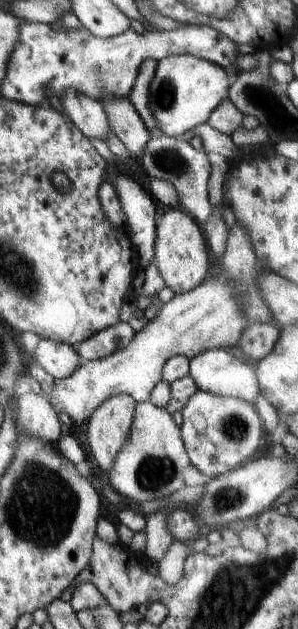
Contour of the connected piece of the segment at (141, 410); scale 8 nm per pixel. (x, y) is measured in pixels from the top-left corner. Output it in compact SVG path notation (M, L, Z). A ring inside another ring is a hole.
M147 401L137 403L128 438L125 440L124 446L121 446L107 474L111 487L121 495L129 497L131 501L157 503L185 486L182 473L189 464L191 463L181 439L180 427L173 421L172 415L165 408L158 408Z

